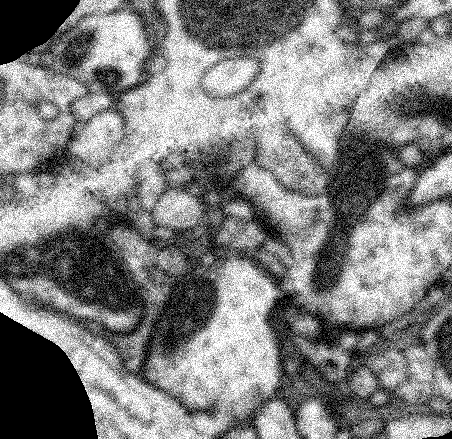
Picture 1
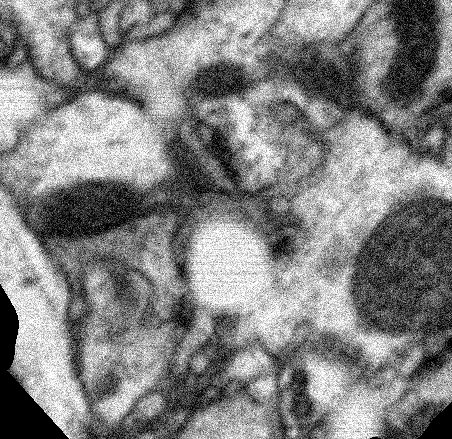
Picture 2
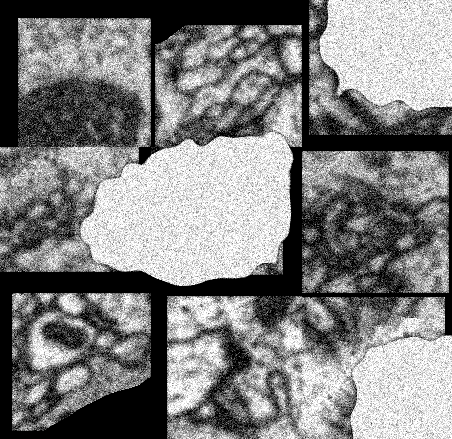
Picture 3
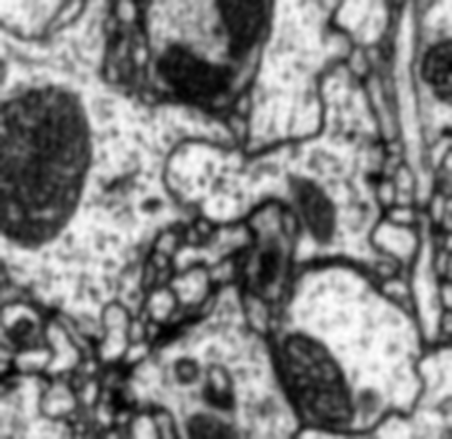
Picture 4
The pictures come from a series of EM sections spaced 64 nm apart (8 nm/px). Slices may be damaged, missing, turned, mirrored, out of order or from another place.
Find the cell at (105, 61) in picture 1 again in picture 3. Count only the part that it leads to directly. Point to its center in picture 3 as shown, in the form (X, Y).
(55, 341)

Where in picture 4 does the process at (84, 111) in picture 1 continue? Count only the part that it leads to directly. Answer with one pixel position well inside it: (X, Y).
(32, 361)

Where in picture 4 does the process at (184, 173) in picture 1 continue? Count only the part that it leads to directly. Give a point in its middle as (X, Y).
(161, 303)

